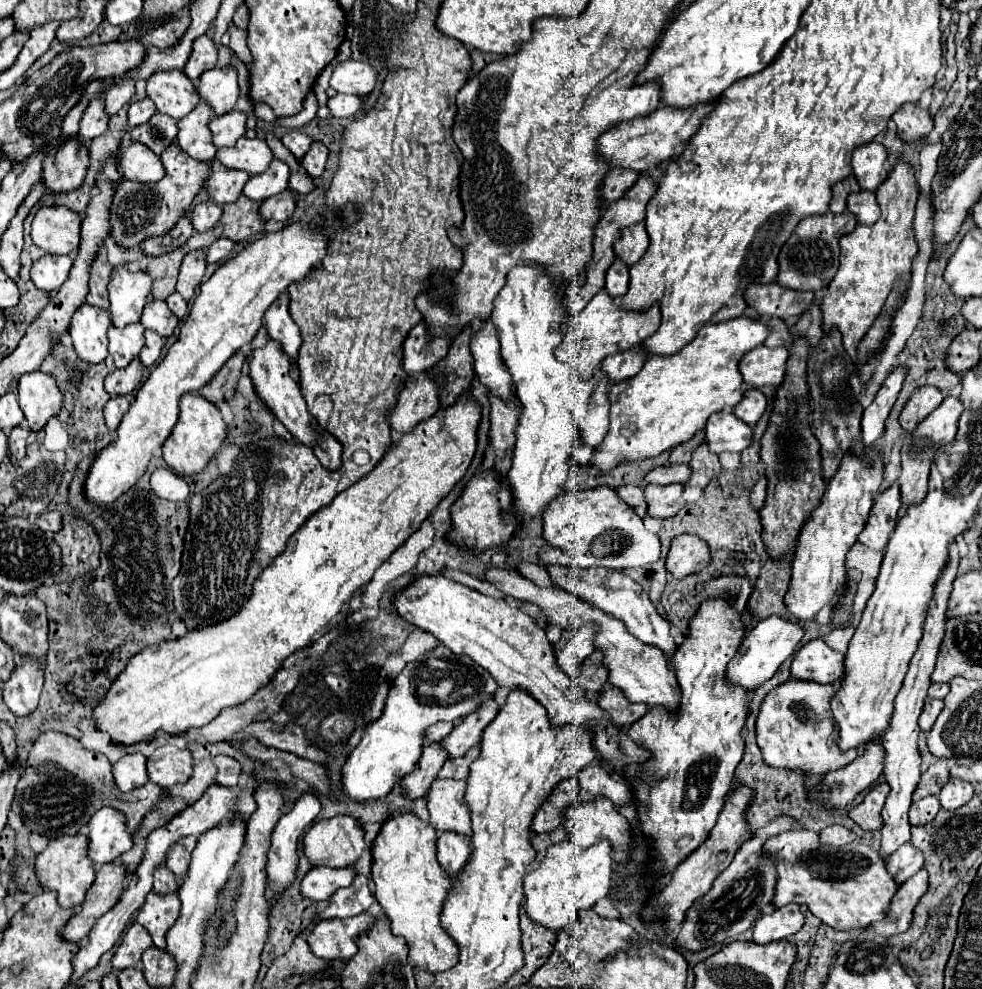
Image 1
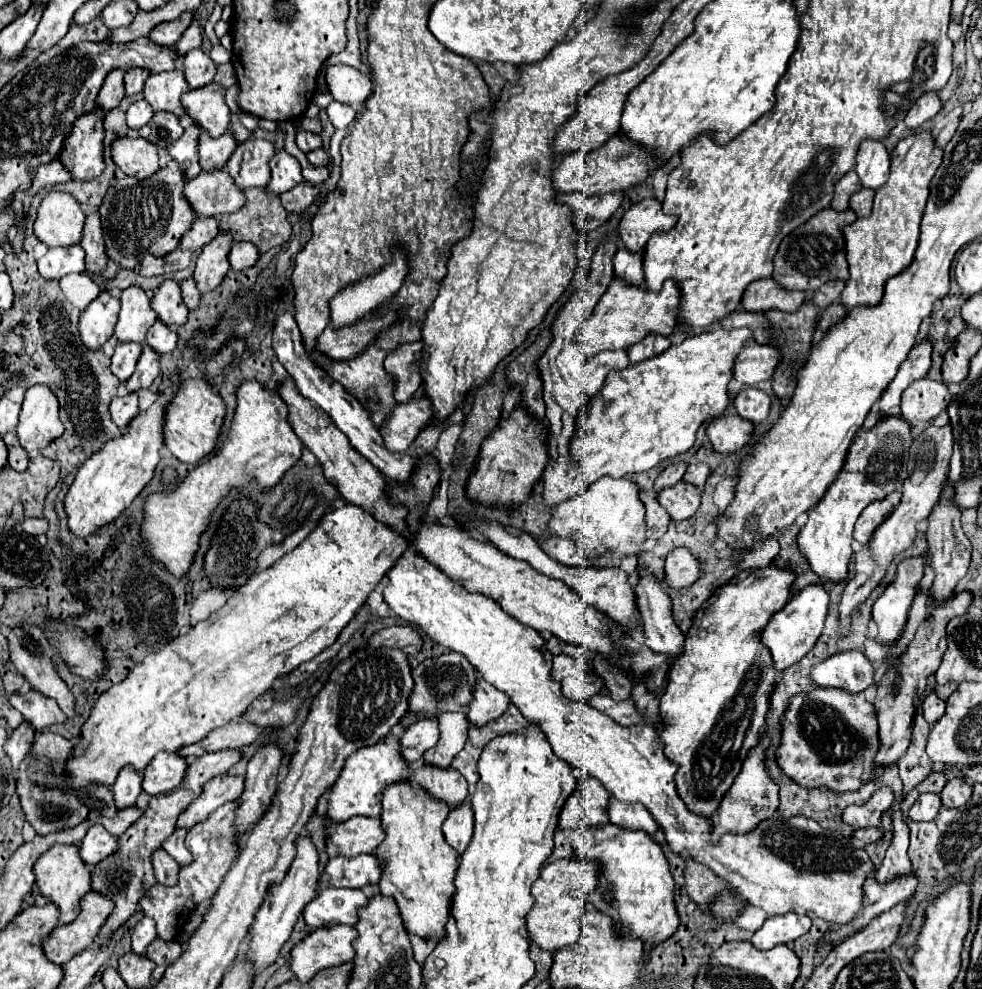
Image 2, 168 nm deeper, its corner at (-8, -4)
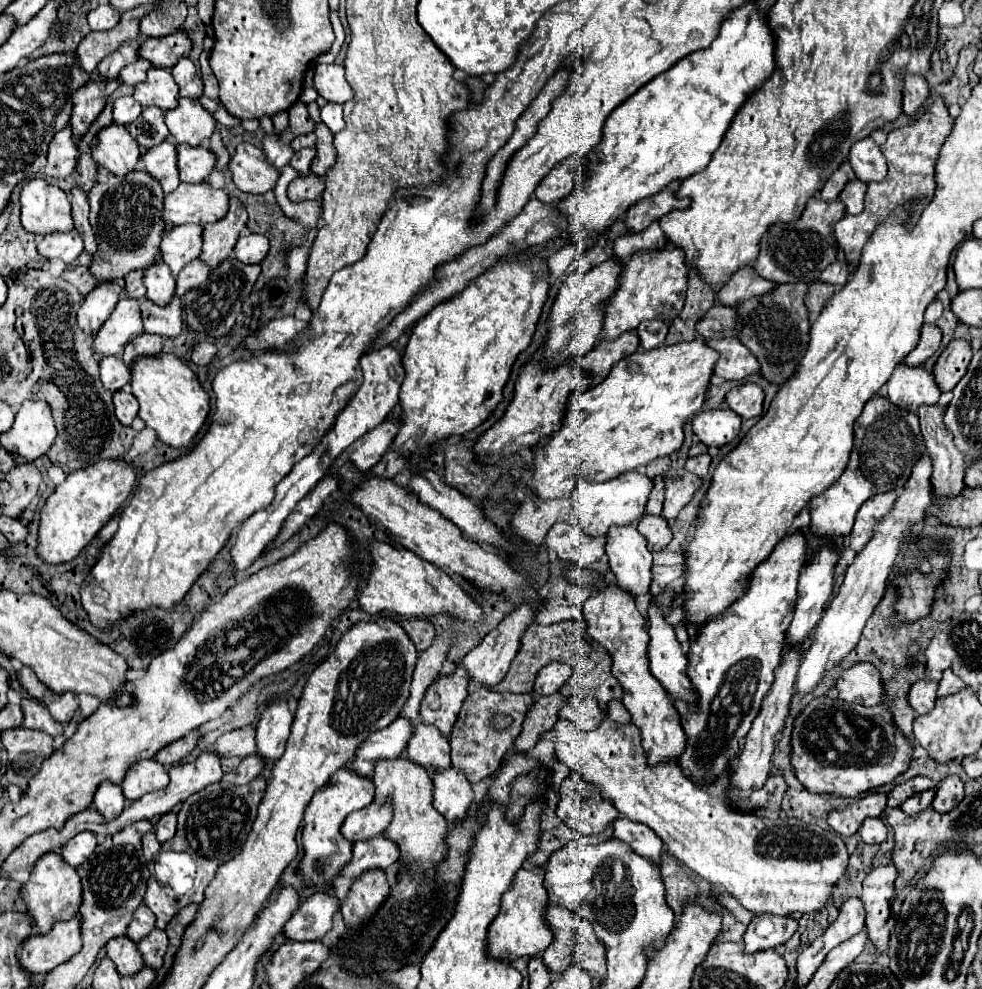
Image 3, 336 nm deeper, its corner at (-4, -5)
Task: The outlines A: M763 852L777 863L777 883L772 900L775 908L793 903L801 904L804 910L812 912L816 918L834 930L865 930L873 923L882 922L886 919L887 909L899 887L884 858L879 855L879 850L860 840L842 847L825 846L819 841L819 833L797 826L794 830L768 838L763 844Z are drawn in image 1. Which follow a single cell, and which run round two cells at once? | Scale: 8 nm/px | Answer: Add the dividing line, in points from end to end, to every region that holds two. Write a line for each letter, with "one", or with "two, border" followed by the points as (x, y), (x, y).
A: one

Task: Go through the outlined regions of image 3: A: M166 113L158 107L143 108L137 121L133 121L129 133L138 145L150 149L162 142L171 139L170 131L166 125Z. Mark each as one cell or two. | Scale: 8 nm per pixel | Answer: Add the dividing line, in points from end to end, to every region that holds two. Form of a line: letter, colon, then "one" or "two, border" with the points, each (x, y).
A: one

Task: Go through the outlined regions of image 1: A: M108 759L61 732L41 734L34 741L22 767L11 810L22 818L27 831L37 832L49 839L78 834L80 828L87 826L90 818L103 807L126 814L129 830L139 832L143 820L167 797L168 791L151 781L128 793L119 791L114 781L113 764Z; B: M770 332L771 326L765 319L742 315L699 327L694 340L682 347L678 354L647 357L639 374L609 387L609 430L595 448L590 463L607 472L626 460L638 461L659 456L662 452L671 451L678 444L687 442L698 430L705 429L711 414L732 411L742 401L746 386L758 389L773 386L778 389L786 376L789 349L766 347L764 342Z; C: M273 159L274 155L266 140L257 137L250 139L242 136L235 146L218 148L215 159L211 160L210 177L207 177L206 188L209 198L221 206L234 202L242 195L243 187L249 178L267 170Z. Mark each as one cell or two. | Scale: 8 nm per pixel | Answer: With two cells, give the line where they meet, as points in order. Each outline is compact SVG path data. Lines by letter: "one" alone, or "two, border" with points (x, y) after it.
A: one
B: two, border (763, 345), (753, 347), (739, 361), (739, 372), (746, 385)
C: two, border (215, 159), (225, 167), (243, 170), (251, 176)

